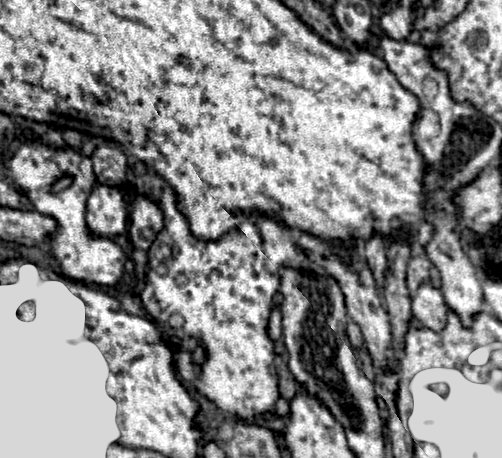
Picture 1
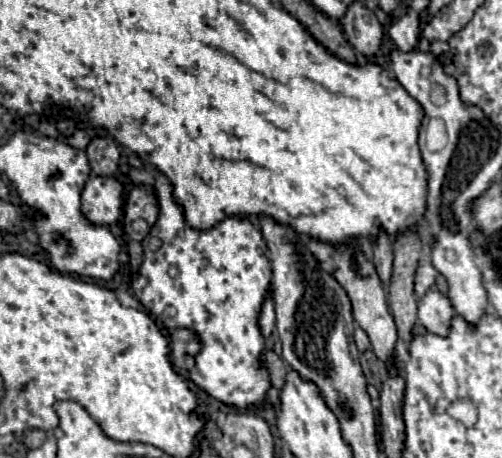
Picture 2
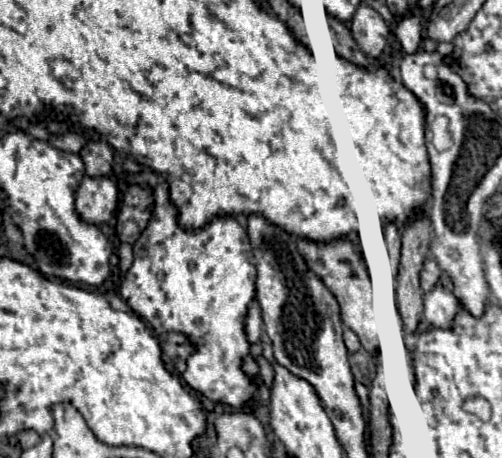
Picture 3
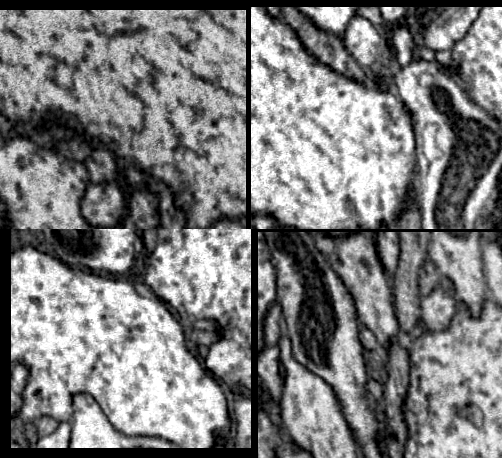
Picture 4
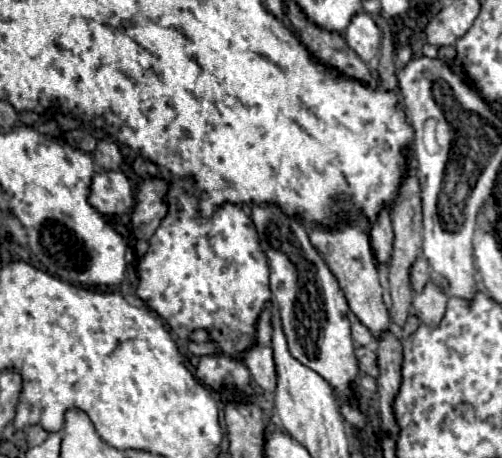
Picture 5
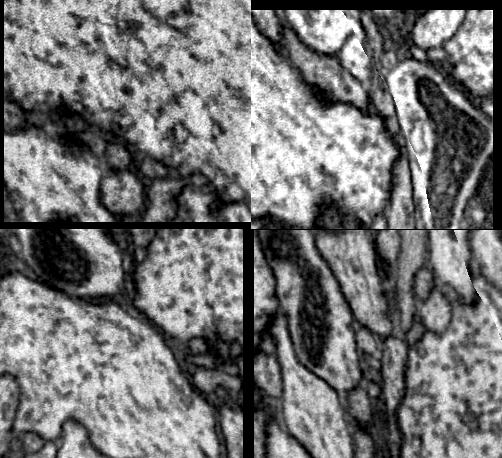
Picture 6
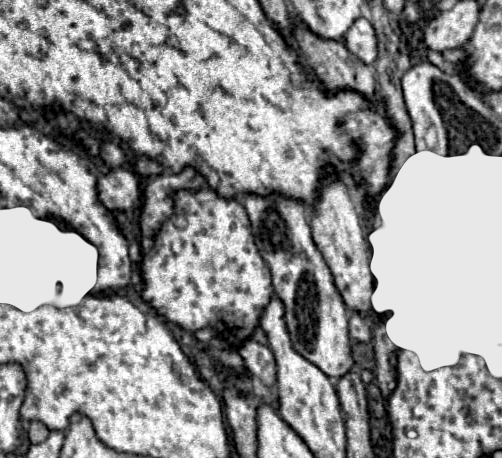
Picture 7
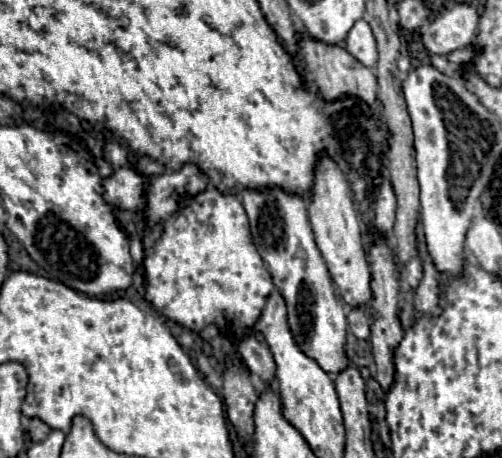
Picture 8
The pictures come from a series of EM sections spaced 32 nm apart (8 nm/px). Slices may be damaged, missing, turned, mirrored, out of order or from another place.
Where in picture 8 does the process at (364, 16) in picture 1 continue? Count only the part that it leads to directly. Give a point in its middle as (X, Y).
(361, 43)

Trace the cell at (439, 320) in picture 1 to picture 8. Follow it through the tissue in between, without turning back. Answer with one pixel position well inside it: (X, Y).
(427, 296)

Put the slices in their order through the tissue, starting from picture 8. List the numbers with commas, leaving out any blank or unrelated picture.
8, 7, 6, 5, 4, 3, 2, 1

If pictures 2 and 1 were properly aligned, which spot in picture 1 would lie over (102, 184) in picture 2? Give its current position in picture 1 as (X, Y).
(110, 193)

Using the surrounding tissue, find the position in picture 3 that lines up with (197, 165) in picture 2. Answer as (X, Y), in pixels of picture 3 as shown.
(192, 167)

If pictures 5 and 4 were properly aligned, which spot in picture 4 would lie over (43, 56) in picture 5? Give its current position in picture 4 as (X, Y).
(38, 66)

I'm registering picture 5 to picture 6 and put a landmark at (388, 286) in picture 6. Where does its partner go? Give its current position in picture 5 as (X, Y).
(382, 276)

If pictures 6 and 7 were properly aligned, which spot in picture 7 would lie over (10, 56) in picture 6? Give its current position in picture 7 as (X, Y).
(3, 55)

